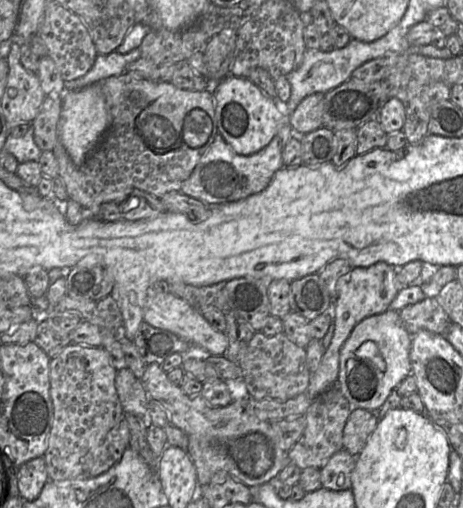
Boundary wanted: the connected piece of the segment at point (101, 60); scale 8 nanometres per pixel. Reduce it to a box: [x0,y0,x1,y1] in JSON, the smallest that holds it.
[65,47,141,91]

